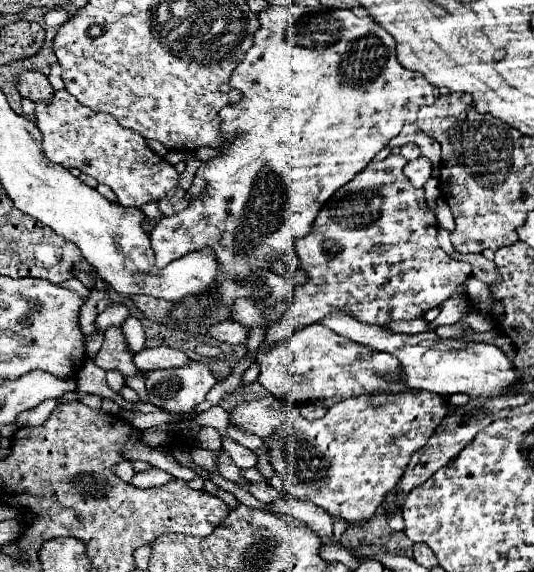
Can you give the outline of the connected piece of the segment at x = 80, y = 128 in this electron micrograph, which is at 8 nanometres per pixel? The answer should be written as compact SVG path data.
M56 91L50 103L36 103L36 117L38 129L44 135L46 157L66 169L80 169L98 183L108 185L124 207L142 207L178 187L176 169L152 153L142 135L126 131L112 115L90 111L70 97L68 91Z

